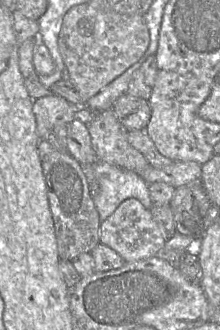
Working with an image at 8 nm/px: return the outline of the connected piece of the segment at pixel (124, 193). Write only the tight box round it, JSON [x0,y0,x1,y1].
[84,161,151,222]

